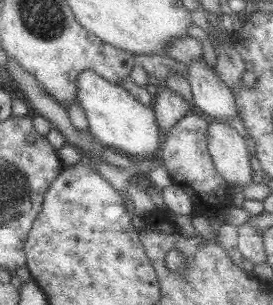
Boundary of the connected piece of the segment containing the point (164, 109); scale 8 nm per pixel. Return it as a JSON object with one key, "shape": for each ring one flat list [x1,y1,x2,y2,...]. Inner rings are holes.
{"shape":[[164,85,155,95,153,101,155,102,153,104,155,119,157,119,157,125,161,128,165,138,167,133,171,131,171,127,175,126,175,123,189,112,191,103]]}

